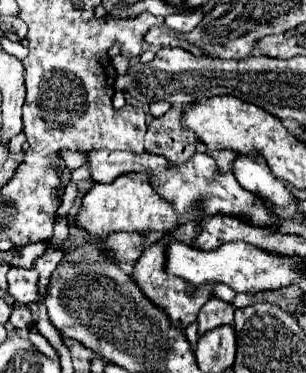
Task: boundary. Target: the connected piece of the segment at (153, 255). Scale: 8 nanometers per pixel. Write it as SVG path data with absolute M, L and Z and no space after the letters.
M153 244L151 248L147 248L147 252L143 252L143 256L139 258L139 264L133 266L133 274L131 276L143 288L145 296L151 302L159 304L167 312L167 316L171 318L171 322L175 326L179 326L179 328L189 326L197 318L199 308L211 298L211 286L215 286L215 284L203 284L203 286L199 286L195 290L193 296L189 296L185 292L187 282L183 282L183 280L179 280L175 276L167 276L167 272L163 272L163 244Z

